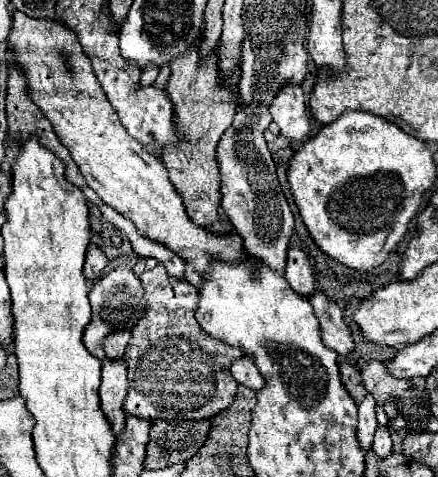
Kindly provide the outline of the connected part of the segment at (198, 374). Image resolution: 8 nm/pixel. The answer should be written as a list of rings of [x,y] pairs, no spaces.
[[[156,264],[152,270],[146,270],[140,276],[144,296],[146,296],[146,312],[136,322],[132,330],[130,344],[124,352],[124,360],[128,364],[128,396],[124,400],[124,410],[132,416],[146,420],[202,420],[212,418],[232,404],[238,382],[230,374],[230,362],[242,356],[240,348],[234,348],[222,340],[208,336],[196,320],[198,308],[198,288],[194,288],[186,280],[174,280],[168,276],[162,264]]]

